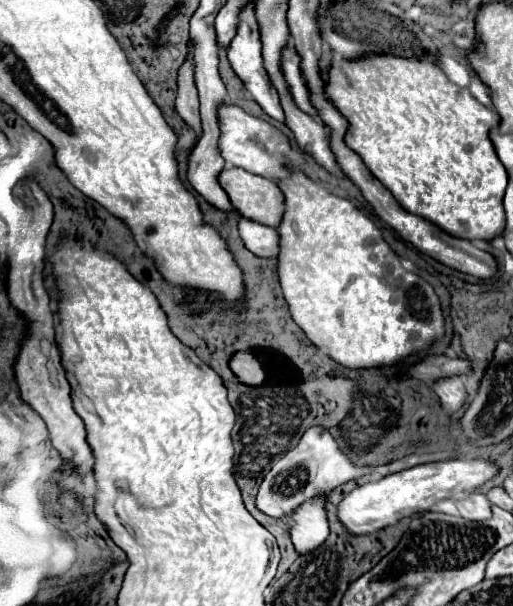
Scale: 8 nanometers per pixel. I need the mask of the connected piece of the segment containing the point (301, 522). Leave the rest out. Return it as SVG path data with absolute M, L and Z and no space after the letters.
M325 496L313 498L301 508L297 508L293 518L295 518L295 526L291 528L291 536L293 536L295 550L299 554L313 552L329 536Z

